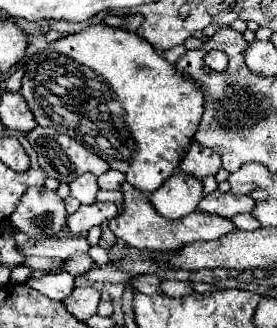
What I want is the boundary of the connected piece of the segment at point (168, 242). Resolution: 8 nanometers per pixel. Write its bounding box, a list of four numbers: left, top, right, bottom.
[110,182,236,252]

